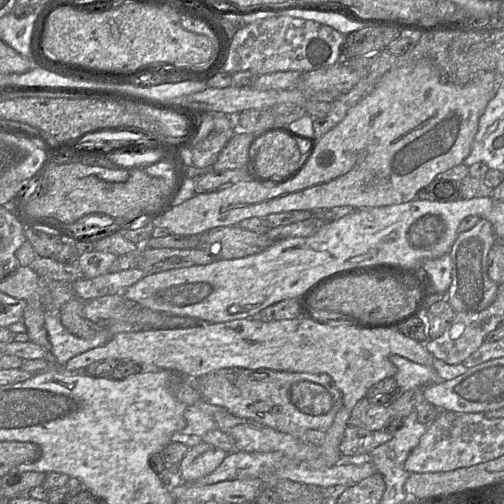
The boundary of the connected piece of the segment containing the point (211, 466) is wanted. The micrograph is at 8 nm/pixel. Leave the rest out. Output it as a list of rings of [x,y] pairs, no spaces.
[[[206,442],[188,449],[180,463],[180,478],[185,483],[193,483],[212,473],[228,453]]]

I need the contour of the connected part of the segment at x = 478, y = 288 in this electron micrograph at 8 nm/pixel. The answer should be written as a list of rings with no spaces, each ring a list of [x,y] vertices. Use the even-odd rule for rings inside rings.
[[[482,218],[472,229],[457,235],[449,252],[451,285],[446,293],[447,301],[456,313],[480,312],[495,300],[498,284],[492,281],[488,275],[487,260],[491,247],[497,241],[491,223]]]

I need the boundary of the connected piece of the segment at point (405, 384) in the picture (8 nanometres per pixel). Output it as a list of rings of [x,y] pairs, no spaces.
[[[391,355],[390,361],[397,367],[394,379],[397,382],[398,388],[403,392],[415,388],[424,389],[424,386],[438,380],[433,367],[414,363],[399,355]]]

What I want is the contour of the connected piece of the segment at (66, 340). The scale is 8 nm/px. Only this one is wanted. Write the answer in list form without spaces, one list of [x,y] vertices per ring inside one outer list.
[[[47,313],[45,326],[51,343],[49,359],[60,368],[71,358],[107,343],[115,334],[101,329],[93,338],[82,339],[70,333],[62,324],[57,313]]]

